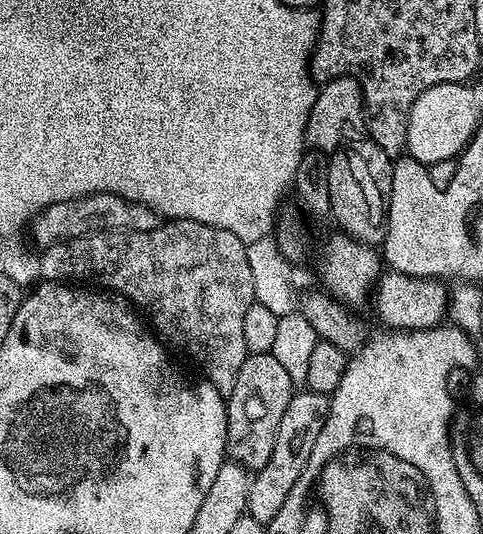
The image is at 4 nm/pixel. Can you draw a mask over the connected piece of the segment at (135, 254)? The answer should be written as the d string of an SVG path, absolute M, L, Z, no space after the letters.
M169 220L161 223L155 230L147 230L146 232L114 232L112 230L92 232L90 236L64 240L44 249L39 256L39 276L45 282L77 282L73 280L82 280L85 283L82 285L96 286L98 289L108 290L134 305L137 303L136 307L142 313L144 313L143 311L150 312L148 323L156 329L160 339L170 345L172 345L171 343L178 344L187 355L193 356L194 362L201 367L200 375L210 384L213 384L215 390L219 390L223 394L235 390L235 378L239 378L239 366L243 366L246 356L250 355L247 350L247 342L243 342L243 318L247 315L249 307L255 303L254 296L256 294L255 282L252 280L250 265L247 262L246 245L239 238L235 238L235 234L231 234L227 230L219 230L215 226L207 226L203 222L191 222L190 220Z

